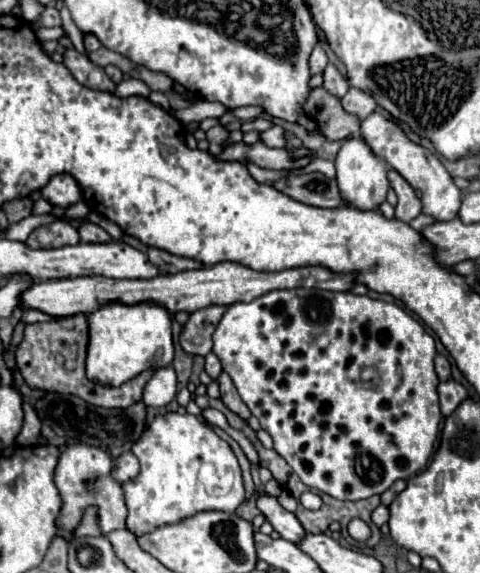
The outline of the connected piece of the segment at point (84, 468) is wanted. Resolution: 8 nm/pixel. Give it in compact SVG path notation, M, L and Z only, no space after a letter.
M75 444L69 446L65 452L61 452L57 470L55 470L55 484L59 488L61 500L63 500L63 508L61 508L61 516L57 520L57 524L61 524L61 528L65 530L75 530L75 526L81 522L83 512L87 506L97 504L99 506L99 528L103 534L117 530L117 528L125 528L125 518L127 518L127 508L125 508L125 500L123 500L123 490L121 484L115 482L111 478L111 466L113 466L113 458L95 446L85 446L85 444Z

